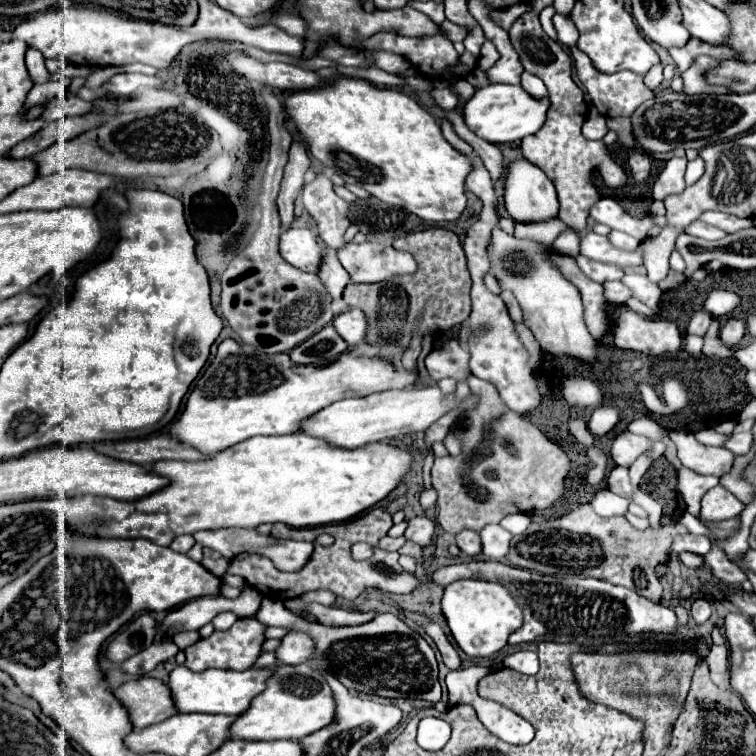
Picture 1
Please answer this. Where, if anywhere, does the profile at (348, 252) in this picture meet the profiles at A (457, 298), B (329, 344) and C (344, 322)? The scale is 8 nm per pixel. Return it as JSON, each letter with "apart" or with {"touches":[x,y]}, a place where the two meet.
{"A":{"touches":[395,275]},"B":"apart","C":"apart"}

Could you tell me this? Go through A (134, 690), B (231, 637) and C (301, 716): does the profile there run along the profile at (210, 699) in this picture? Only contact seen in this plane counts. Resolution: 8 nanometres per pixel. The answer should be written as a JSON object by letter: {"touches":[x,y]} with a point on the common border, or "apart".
{"A":{"touches":[172,698]},"B":{"touches":[217,668]},"C":{"touches":[259,693]}}

